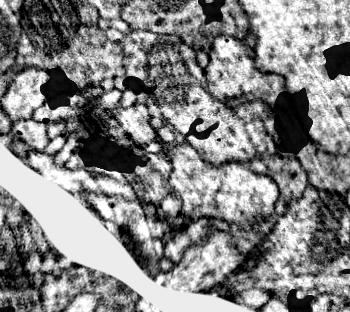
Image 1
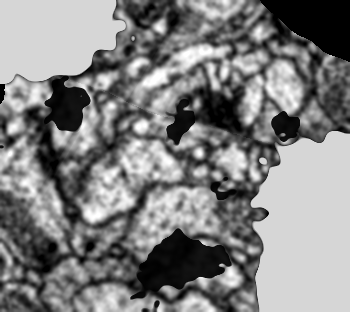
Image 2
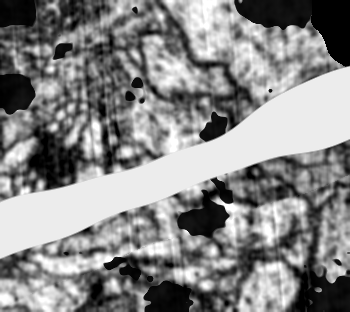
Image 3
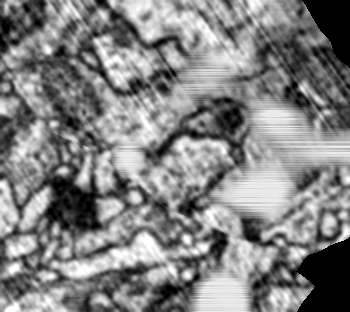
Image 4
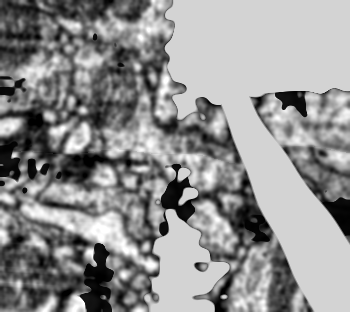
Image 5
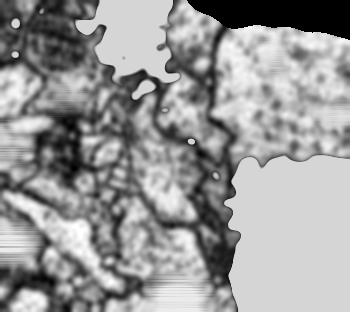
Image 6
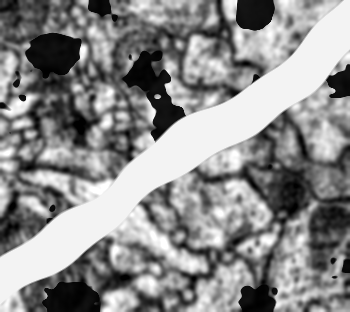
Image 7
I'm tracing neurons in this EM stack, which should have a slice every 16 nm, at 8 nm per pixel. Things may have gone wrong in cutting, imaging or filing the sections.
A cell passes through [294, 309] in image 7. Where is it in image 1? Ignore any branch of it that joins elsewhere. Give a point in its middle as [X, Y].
[309, 255]

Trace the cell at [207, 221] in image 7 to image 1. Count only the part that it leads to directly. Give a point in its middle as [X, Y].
[232, 191]

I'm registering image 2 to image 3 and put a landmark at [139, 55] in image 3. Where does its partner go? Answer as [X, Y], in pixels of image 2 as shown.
[238, 260]

